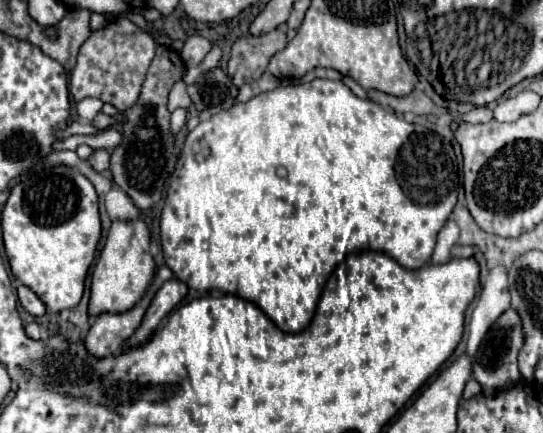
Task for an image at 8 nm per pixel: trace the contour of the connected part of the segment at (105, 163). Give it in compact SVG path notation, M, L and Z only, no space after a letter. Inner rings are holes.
M96 148L90 158L88 158L88 164L96 170L96 172L104 172L110 168L110 152L108 150L102 150L102 148Z

